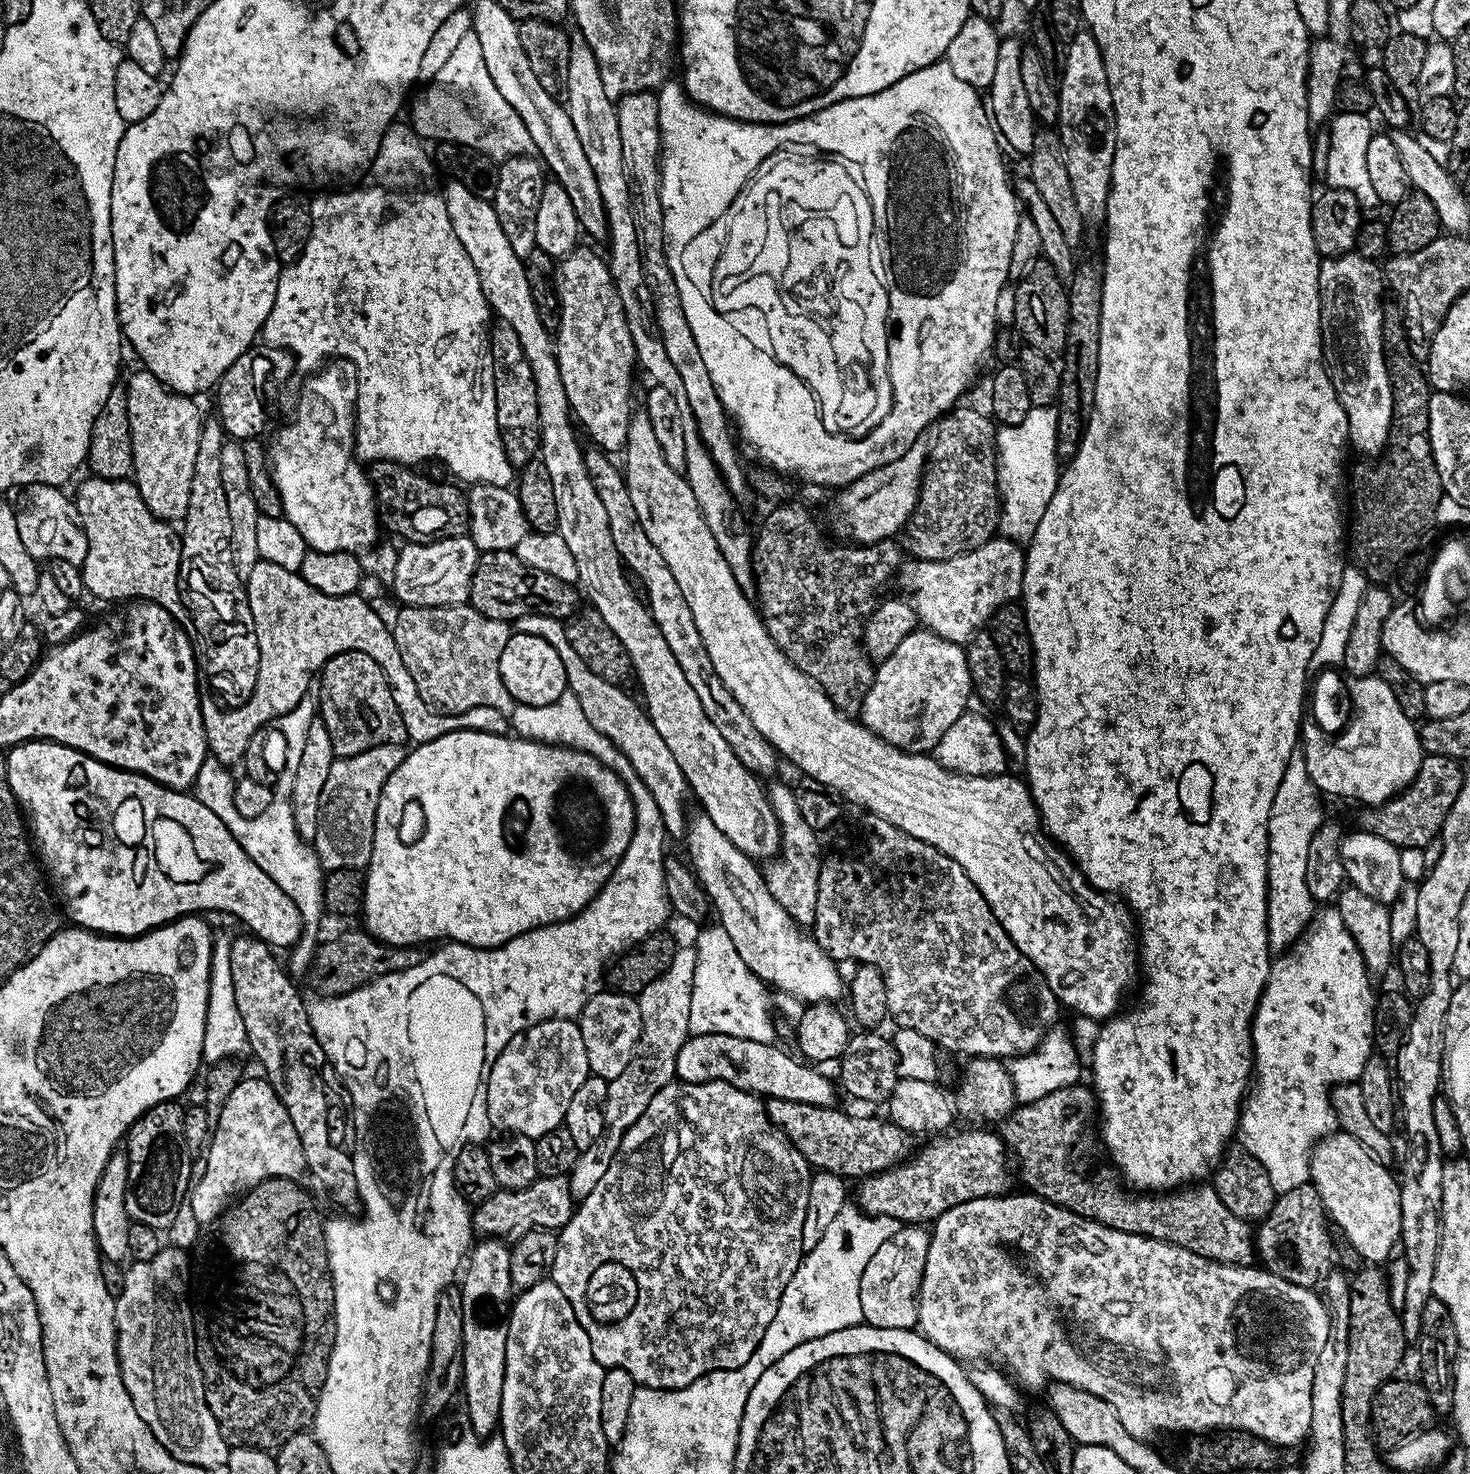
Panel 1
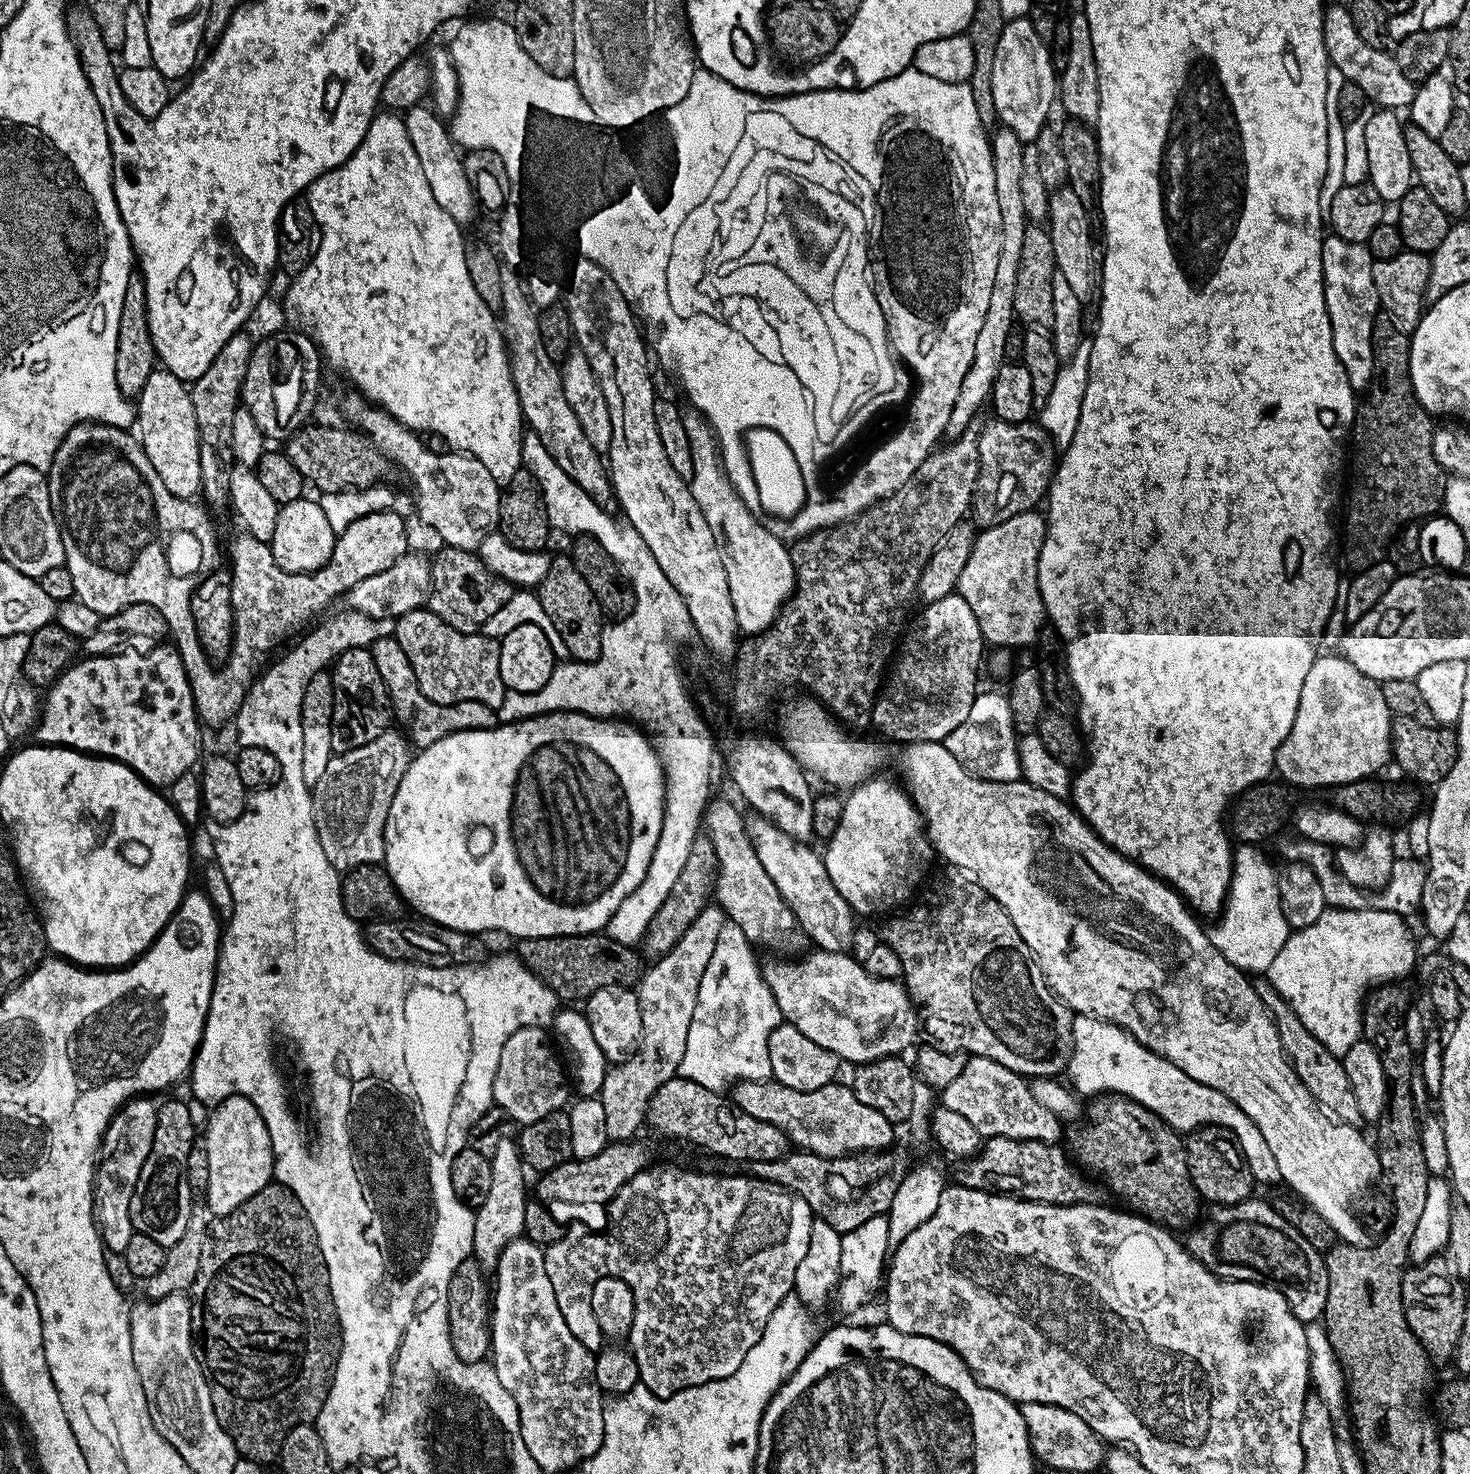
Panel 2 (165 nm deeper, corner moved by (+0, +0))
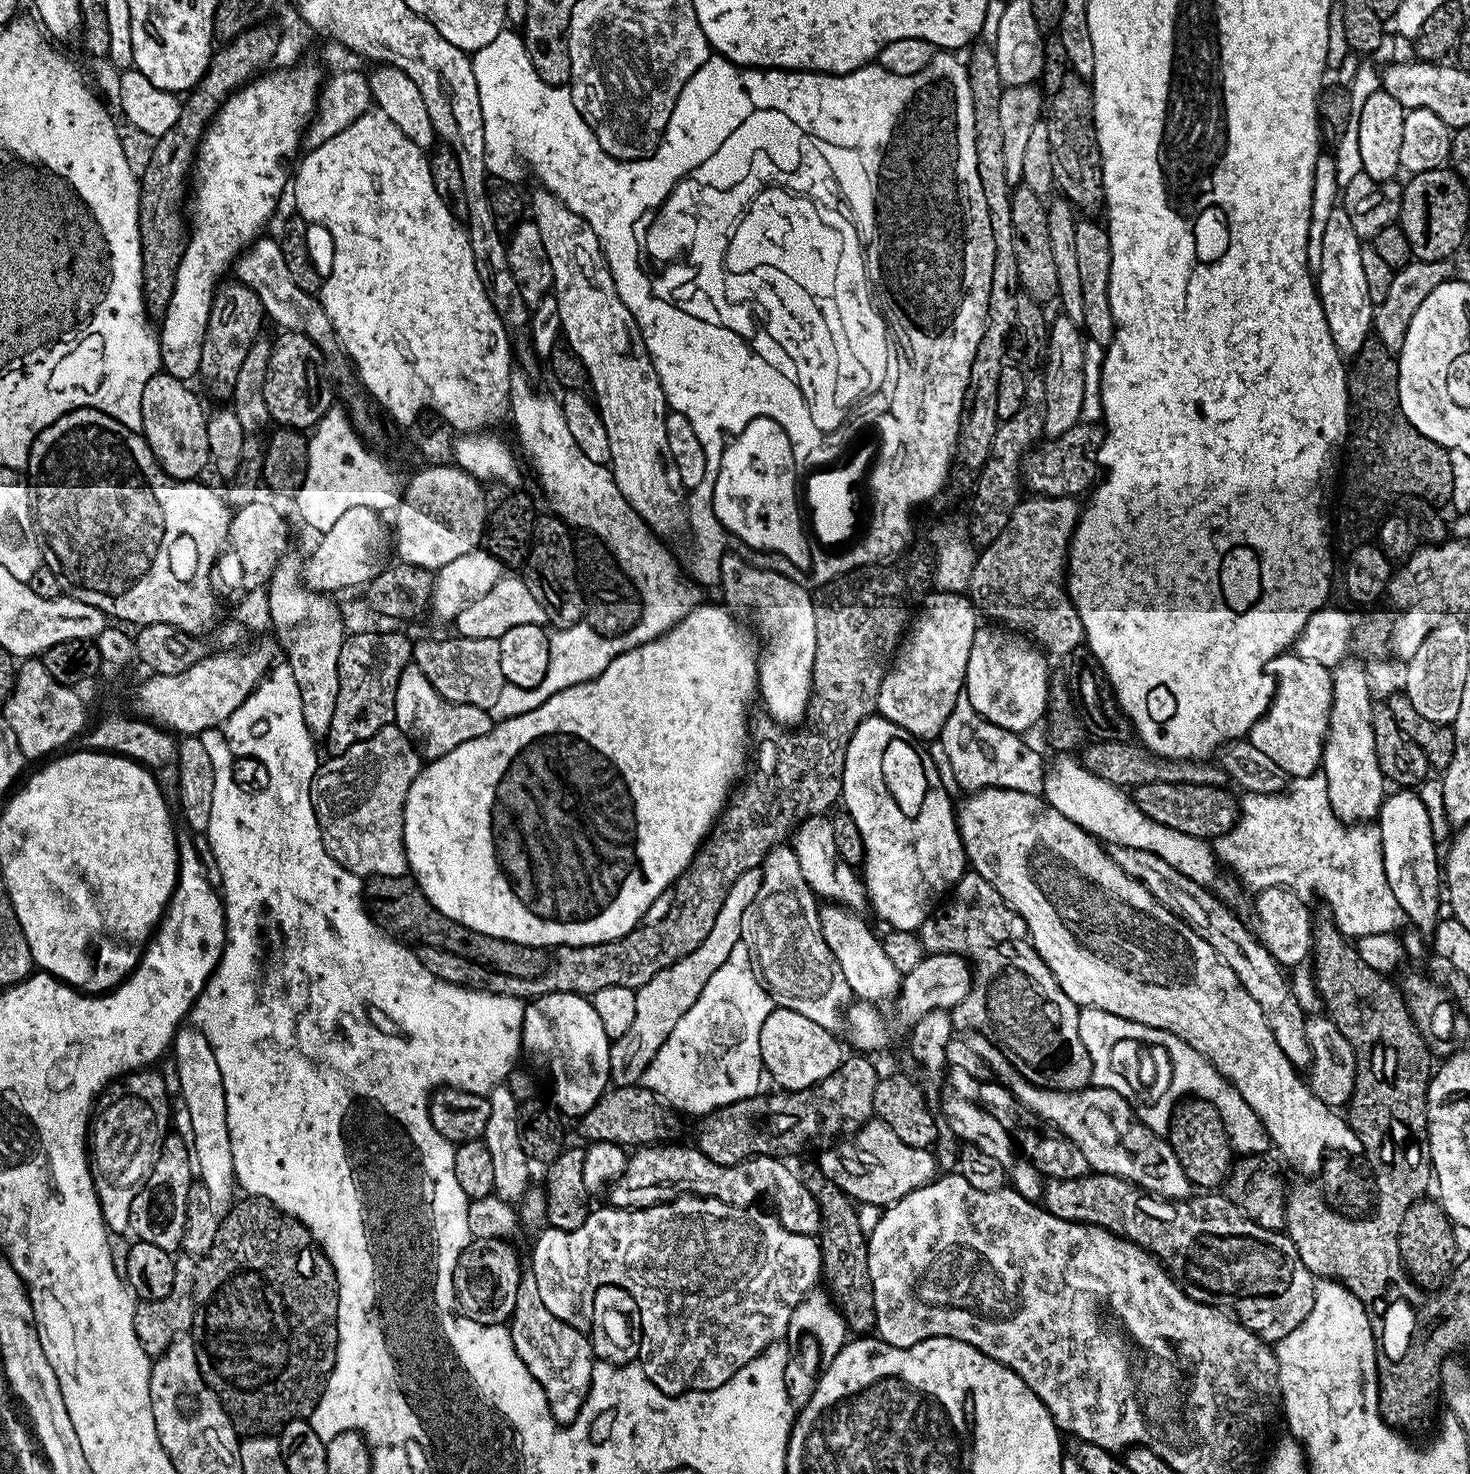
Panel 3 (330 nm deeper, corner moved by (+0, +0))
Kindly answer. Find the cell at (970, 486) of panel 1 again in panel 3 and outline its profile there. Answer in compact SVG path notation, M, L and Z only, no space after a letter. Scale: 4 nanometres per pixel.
M1079 423L1070 426L1070 430L1066 430L1066 434L1045 439L1039 446L1033 447L1032 451L1024 458L1022 465L1023 487L1027 491L1029 488L1029 493L1038 496L1076 498L1079 497L1079 492L1087 493L1098 480L1096 455L1104 440L1104 434L1105 429L1099 423Z

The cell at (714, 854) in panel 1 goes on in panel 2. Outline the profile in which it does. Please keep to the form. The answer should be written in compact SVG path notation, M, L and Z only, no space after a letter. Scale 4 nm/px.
M816 950L813 953L812 960L772 960L763 965L764 981L774 994L781 1017L787 1023L802 1030L810 1042L818 1042L818 1046L830 1050L841 1061L848 1063L849 1060L852 1066L869 1064L871 1060L881 1060L884 1056L904 1054L908 1047L911 1049L917 1043L918 1012L903 983L874 978L864 969L863 963L848 952Z

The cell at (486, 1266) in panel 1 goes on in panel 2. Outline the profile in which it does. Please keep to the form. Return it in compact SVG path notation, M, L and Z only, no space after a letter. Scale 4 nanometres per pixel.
M515 1139L495 1141L491 1149L492 1173L490 1174L490 1194L486 1194L486 1202L475 1209L473 1254L477 1263L485 1269L495 1269L500 1260L502 1250L510 1246L510 1242L524 1236L523 1222L525 1211L530 1199L524 1193L525 1165L522 1163L520 1150Z

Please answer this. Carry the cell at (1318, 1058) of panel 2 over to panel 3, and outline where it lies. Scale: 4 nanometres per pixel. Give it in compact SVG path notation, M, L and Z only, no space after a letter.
M1117 844L1109 845L1106 851L1111 860L1120 866L1124 873L1130 874L1135 880L1146 885L1147 889L1164 906L1183 916L1199 936L1205 938L1206 942L1213 946L1215 952L1230 966L1234 974L1238 975L1242 986L1249 991L1250 998L1254 998L1254 1002L1258 1002L1262 1006L1262 1014L1266 1014L1266 1018L1270 1022L1270 1030L1274 1030L1274 1038L1278 1042L1278 1046L1282 1046L1282 1054L1286 1054L1286 1058L1290 1058L1290 1062L1296 1069L1307 1069L1312 1063L1312 1051L1306 1034L1306 1026L1308 1025L1306 1013L1302 1010L1302 1006L1298 1006L1298 998L1294 998L1291 983L1283 967L1269 954L1263 941L1253 931L1251 933L1247 926L1216 895L1211 893L1212 890L1209 887L1180 874L1178 870L1162 861L1162 858L1158 858L1157 855L1150 854L1149 851L1134 850L1133 847L1120 847Z

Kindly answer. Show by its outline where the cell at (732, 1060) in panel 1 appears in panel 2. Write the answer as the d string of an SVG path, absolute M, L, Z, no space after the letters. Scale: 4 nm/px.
M771 1078L765 1081L742 1080L731 1085L730 1100L737 1105L741 1113L780 1127L797 1149L813 1152L815 1156L850 1156L861 1152L887 1149L891 1145L888 1143L892 1140L891 1132L894 1132L894 1125L880 1111L859 1101L851 1085L840 1083L833 1082L818 1090L803 1092L802 1090L790 1090L790 1086L778 1084Z

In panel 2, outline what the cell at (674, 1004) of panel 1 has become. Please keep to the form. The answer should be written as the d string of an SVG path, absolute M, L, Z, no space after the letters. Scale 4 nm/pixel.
M704 908L702 914L690 922L690 930L686 930L674 947L641 976L638 995L644 1036L640 1040L640 1048L626 1063L609 1067L599 1095L605 1110L604 1130L609 1141L633 1139L636 1131L645 1127L650 1098L654 1098L658 1088L679 1073L682 1054L686 1054L686 1034L690 1034L690 1022L698 1002L698 986L702 982L702 974L706 974L706 966L710 966L725 919L723 908Z

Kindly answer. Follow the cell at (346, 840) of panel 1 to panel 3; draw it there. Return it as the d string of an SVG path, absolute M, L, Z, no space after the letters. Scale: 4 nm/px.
M391 723L331 758L311 781L312 809L324 837L324 848L355 876L405 875L408 872L404 849L406 794L410 794L410 786L422 767L415 744Z

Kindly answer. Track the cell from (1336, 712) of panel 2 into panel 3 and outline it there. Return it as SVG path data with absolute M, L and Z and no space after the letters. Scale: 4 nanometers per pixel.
M1285 654L1270 665L1276 681L1276 695L1266 714L1246 737L1284 771L1288 778L1311 776L1321 767L1324 740L1328 737L1328 719L1332 709L1332 672L1319 662L1310 662L1295 654Z

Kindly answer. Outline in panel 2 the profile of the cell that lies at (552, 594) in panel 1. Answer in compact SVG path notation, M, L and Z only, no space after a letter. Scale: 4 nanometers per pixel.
M441 547L436 560L431 561L432 566L432 593L428 596L427 609L442 622L454 626L454 630L476 634L481 631L486 618L491 618L500 605L509 600L514 591L513 585L507 580L495 576L475 551L467 548Z

